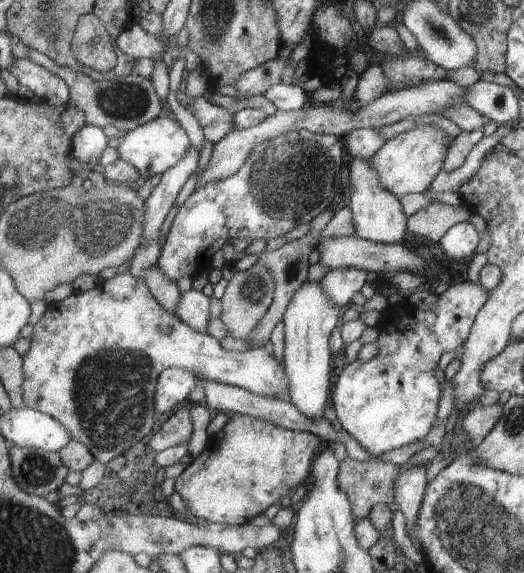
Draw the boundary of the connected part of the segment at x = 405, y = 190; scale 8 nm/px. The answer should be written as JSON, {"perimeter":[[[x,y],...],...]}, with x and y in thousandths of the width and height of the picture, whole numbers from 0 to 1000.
{"perimeter":[[[824,208],[819,216],[802,218],[782,230],[744,243],[706,279],[721,302],[729,325],[765,346],[792,337],[811,337],[845,298],[844,288],[865,241],[840,227]]]}

